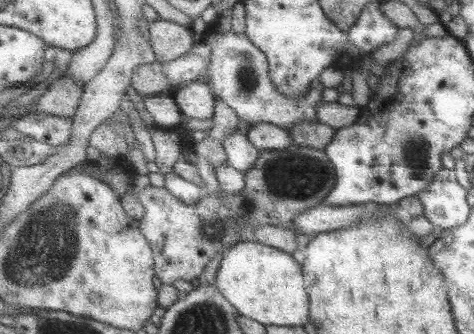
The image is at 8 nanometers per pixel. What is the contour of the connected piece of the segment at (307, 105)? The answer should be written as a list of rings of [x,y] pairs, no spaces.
[[[231,29],[225,33],[220,30],[211,33],[202,48],[210,59],[208,79],[213,92],[234,108],[244,122],[249,125],[266,122],[287,130],[303,121],[318,122],[317,105],[324,100],[324,84],[320,79],[313,81],[303,98],[284,95],[271,78],[269,58],[264,51],[254,45],[246,34],[238,35]]]

